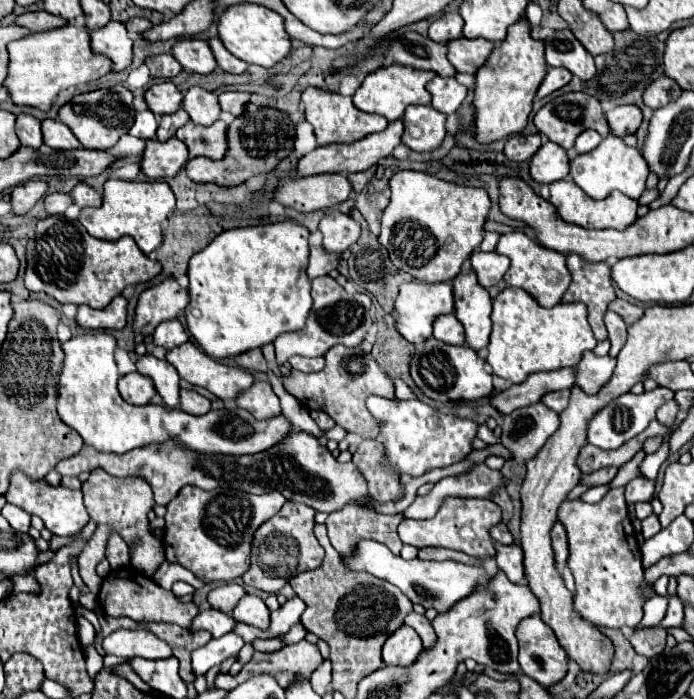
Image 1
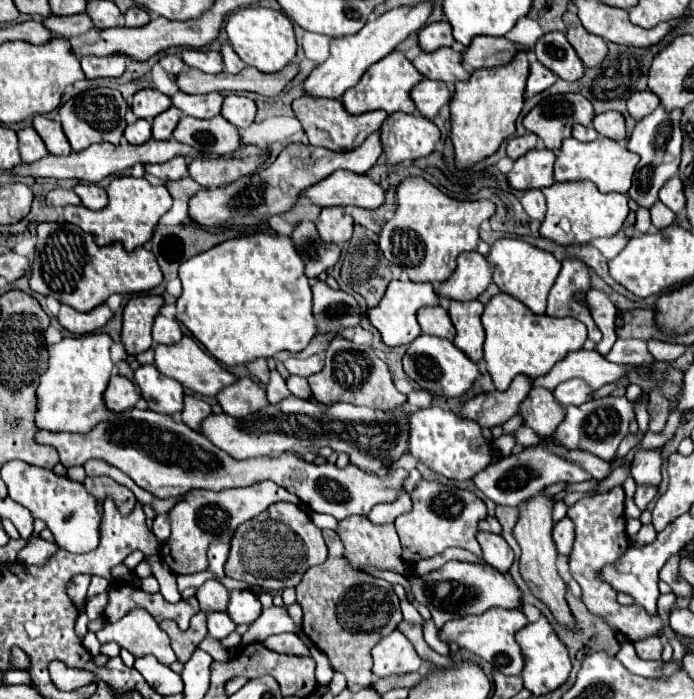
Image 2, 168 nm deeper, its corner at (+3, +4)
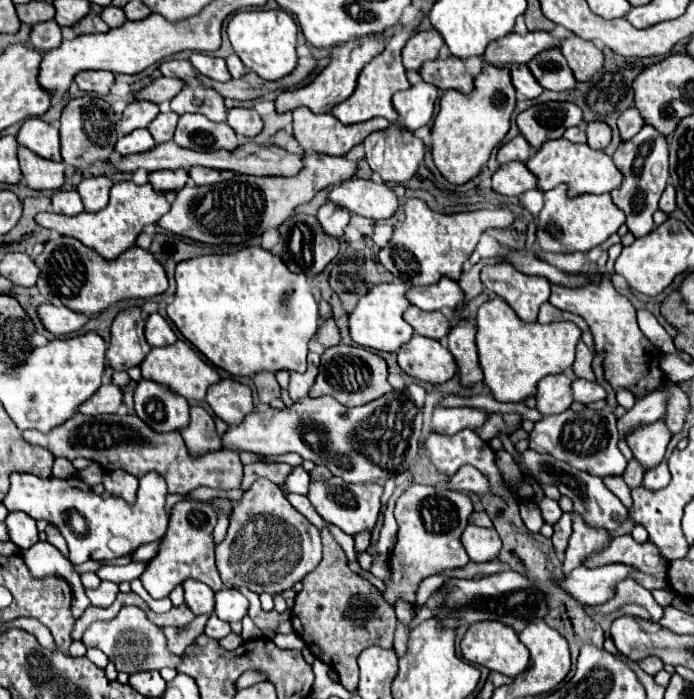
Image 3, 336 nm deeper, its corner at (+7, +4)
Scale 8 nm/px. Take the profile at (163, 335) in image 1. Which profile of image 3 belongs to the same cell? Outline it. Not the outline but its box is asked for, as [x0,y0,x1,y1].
[145,312,177,346]

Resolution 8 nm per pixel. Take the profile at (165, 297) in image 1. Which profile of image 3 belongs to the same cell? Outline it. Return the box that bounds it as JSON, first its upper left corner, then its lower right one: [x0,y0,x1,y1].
[107,308,151,370]

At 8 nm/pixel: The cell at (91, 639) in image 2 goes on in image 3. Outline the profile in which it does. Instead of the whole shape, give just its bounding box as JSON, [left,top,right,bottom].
[85,648,108,669]

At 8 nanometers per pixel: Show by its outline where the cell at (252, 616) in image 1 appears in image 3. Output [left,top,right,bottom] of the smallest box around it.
[215,590,249,622]

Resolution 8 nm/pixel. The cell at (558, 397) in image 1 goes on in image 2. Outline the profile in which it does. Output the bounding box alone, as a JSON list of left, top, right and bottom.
[553,380,593,406]

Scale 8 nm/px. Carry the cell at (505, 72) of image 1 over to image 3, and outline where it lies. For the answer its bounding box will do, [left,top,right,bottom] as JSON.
[431,64,515,184]

